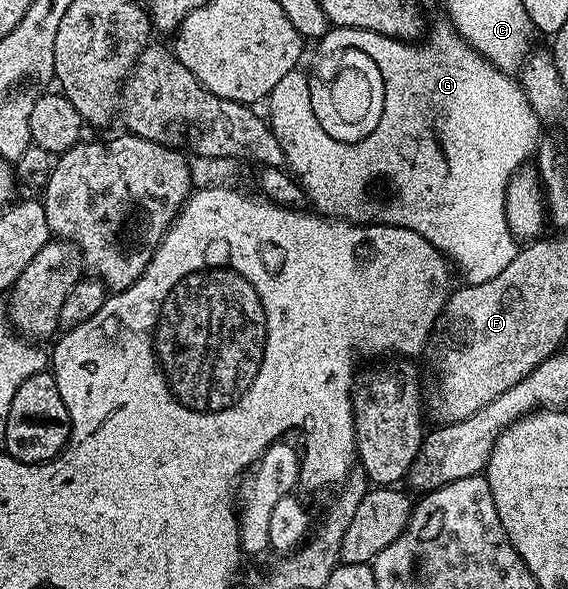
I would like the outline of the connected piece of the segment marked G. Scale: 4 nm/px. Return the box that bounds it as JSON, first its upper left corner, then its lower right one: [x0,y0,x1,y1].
[267,20,543,286]

